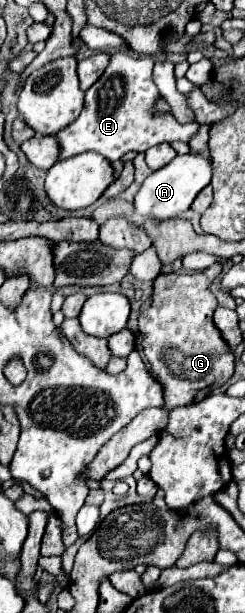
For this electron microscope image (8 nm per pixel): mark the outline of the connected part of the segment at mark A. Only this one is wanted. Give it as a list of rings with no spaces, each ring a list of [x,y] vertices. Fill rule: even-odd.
[[[199,153],[177,155],[167,167],[153,171],[141,185],[135,197],[135,211],[139,217],[155,217],[155,219],[171,219],[185,213],[193,199],[199,195],[203,187],[211,183],[211,161]]]

